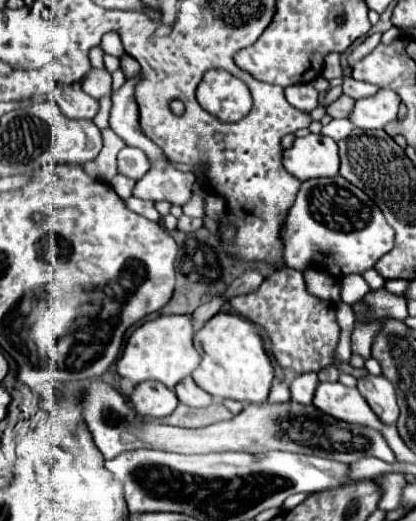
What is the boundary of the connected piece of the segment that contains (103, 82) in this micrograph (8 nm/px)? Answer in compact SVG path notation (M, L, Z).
M91 68L85 76L85 80L81 82L81 88L85 94L89 94L95 100L101 100L103 96L113 92L113 84L111 84L111 74L107 72L107 68Z

